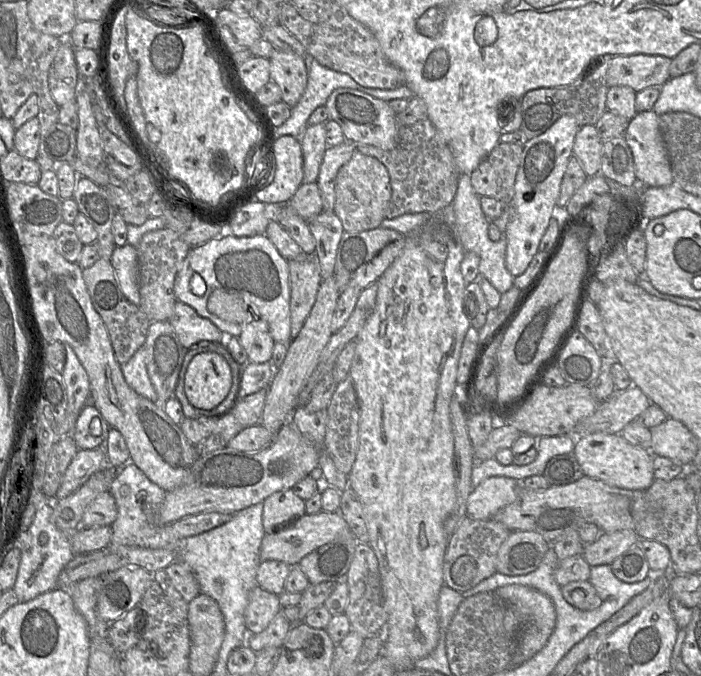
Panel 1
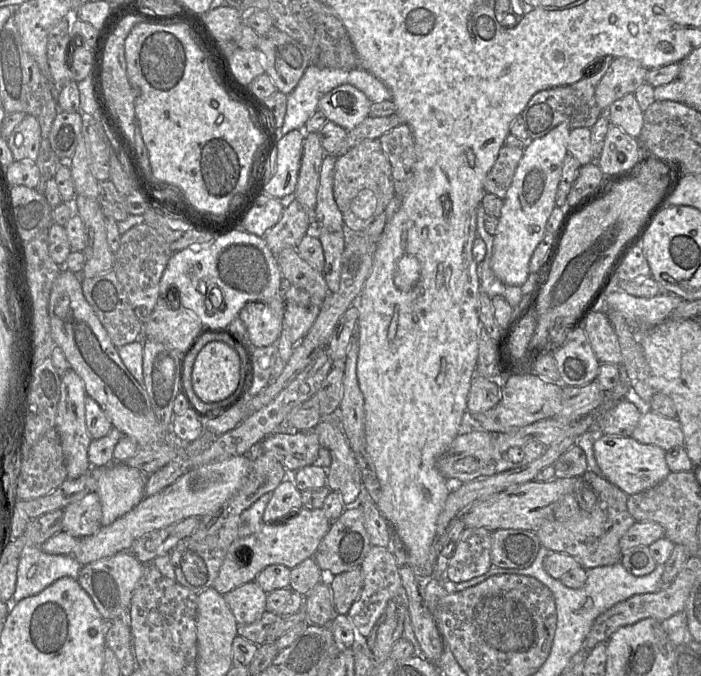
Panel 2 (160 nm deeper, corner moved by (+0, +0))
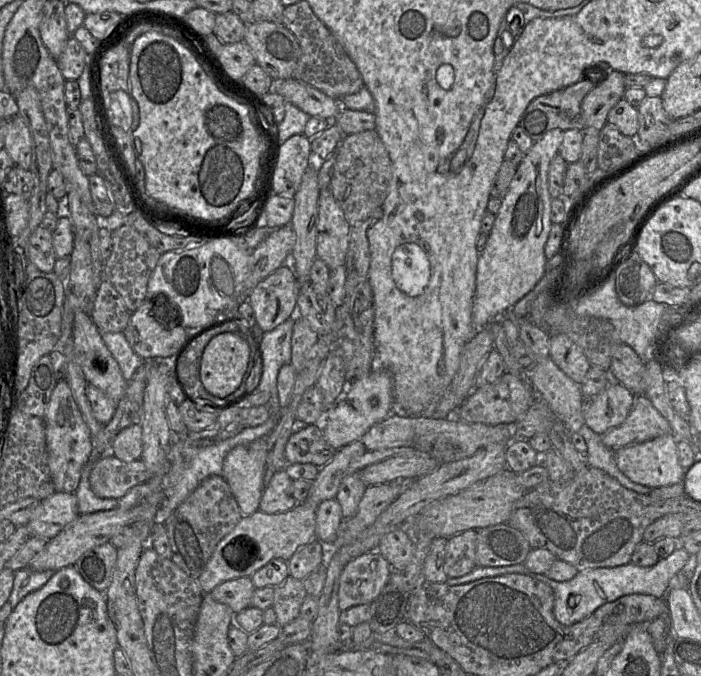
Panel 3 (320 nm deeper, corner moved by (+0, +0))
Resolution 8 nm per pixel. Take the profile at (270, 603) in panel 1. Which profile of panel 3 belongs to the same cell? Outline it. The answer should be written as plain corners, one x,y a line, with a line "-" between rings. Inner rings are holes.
250,577
232,579
216,586
209,594
222,604
227,605
234,614
250,607
255,587

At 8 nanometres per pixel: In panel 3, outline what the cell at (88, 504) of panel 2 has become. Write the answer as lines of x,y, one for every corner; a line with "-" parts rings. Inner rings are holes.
55,492
40,501
26,526
31,537
50,540
79,515
74,493

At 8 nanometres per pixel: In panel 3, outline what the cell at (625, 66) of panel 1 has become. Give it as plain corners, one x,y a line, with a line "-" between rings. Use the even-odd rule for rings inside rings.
613,70
582,100
581,109
586,127
601,130
607,123
608,112
623,98
626,86
625,74

